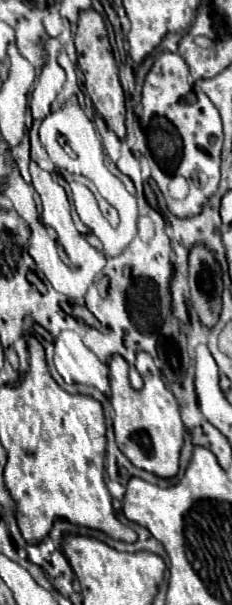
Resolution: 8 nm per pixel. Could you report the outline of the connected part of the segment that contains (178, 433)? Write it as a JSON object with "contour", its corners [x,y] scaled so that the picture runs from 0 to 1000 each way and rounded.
{"contour":[[[513,587],[470,597],[470,626],[478,626],[478,669],[496,676],[496,726],[530,752],[599,775],[668,782],[694,792],[737,792],[772,782],[772,752],[797,729],[797,702],[780,696],[780,669],[746,650],[711,640],[685,610],[642,597],[634,630],[608,646],[582,646],[556,636],[547,600]]]}

